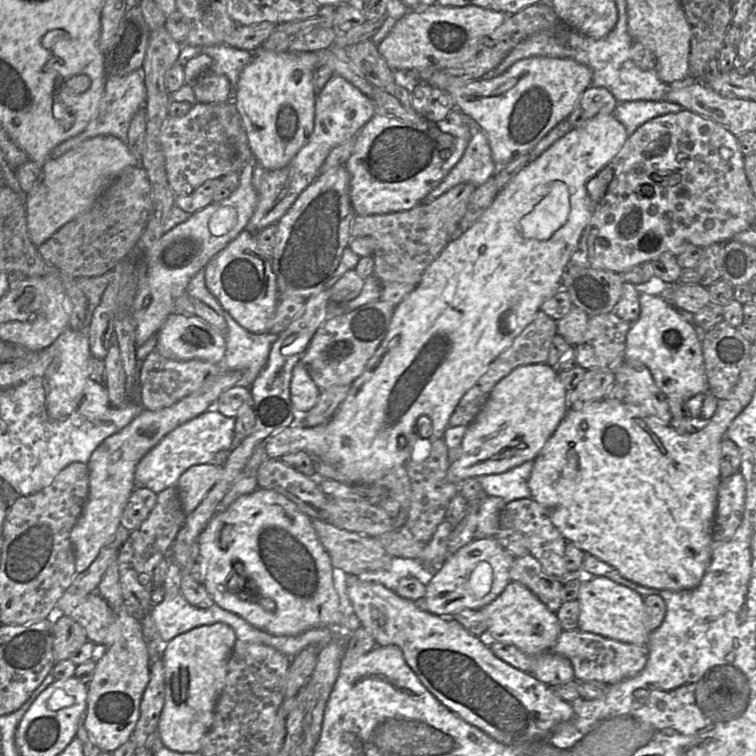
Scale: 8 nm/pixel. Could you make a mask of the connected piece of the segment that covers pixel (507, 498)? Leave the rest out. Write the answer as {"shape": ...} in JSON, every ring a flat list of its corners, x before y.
{"shape":[[530,460,501,474,483,475,477,478,488,496,500,497,506,504,514,500,531,498,528,480,534,461]]}

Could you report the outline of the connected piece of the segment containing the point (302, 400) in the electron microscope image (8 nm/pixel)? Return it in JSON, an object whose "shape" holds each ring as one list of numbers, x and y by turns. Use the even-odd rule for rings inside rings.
{"shape":[[298,362,292,370,290,382,290,399,293,409,298,414,305,414,316,404,319,393,319,389,306,369]]}

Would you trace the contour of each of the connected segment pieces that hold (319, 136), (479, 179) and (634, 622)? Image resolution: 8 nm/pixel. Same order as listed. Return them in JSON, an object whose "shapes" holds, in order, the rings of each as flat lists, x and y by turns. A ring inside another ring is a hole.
{"shapes":[[[332,75,324,88,315,95,313,132,290,163,279,170,268,170,256,161,252,164,252,184,257,193,258,202,245,230,257,234,267,226,276,224,302,192,319,176,319,170,329,153,354,137,375,112,376,105,372,99,344,78]],[[470,121,471,139,459,162,423,202,432,202,460,183,483,185,498,171,487,135]],[[581,575,577,601,580,604,578,630,624,643,648,646,650,633,646,628,645,601,636,591,606,577]]]}

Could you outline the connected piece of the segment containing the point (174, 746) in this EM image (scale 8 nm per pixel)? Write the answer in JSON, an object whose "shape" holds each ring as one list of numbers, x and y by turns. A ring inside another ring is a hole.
{"shape":[[214,623,184,632,163,646,165,696,157,732,164,747,179,753,201,752,225,685,227,663,236,640,229,625]]}

